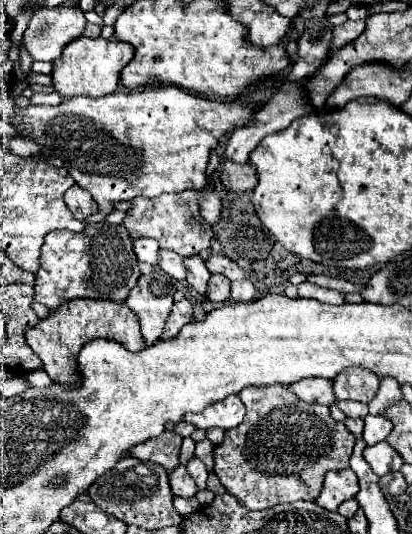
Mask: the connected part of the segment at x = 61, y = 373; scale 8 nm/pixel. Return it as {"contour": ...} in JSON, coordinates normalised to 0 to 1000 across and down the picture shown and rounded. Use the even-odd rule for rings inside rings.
{"contour":[[[184,558],[184,562],[170,562],[160,573],[150,573],[146,581],[136,581],[121,596],[97,599],[83,614],[63,618],[63,637],[73,652],[97,667],[107,697],[126,708],[126,715],[150,719],[150,723],[184,723],[194,715],[184,670],[199,648],[228,633],[282,637],[311,659],[340,659],[345,652],[354,652],[340,625],[335,596],[306,573],[306,566]]]}

